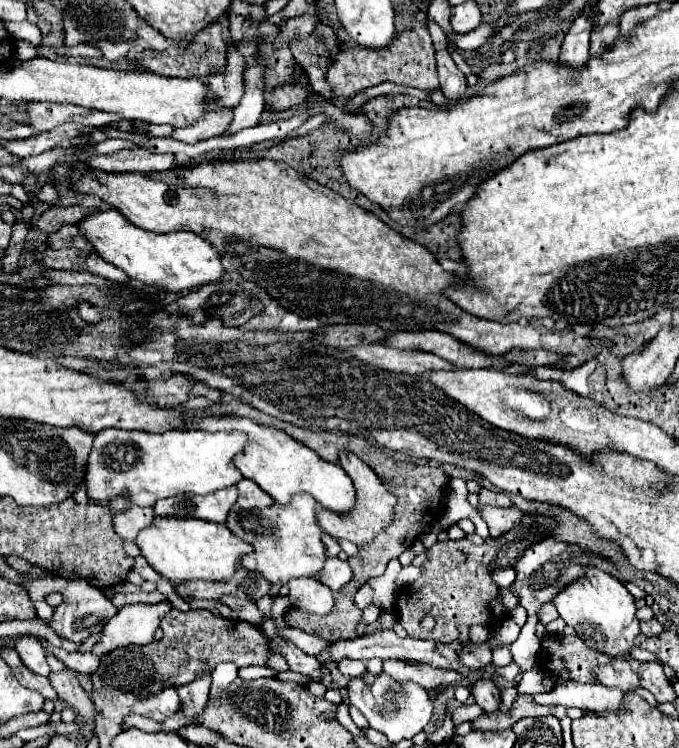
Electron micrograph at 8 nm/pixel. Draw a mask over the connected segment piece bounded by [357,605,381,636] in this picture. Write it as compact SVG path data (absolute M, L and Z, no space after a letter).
M367 606L367 608L363 610L363 620L357 624L357 626L359 626L359 628L357 628L357 630L359 630L357 634L359 634L359 636L363 636L363 634L367 632L367 628L369 628L371 624L375 624L375 622L377 622L380 613L381 610L377 608L377 606Z

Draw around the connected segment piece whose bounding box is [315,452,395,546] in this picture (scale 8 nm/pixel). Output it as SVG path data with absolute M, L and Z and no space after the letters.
M341 452L339 454L339 464L341 468L347 472L347 476L353 480L353 486L355 486L355 506L345 512L345 514L337 514L337 512L331 512L331 510L317 510L315 512L315 518L317 518L317 524L329 534L333 536L335 540L349 540L353 544L367 544L371 542L383 528L387 528L387 524L391 524L391 514L393 514L393 508L395 508L395 498L387 492L387 488L383 488L381 480L377 478L377 474L363 462L359 460L355 454L351 452Z

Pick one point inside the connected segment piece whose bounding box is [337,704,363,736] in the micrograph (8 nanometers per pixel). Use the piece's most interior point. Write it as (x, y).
(343, 715)

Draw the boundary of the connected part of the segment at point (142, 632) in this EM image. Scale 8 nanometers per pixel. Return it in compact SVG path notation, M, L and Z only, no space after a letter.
M171 602L159 604L125 604L117 616L113 616L105 628L93 654L107 654L119 646L127 644L147 644L153 642L153 634L161 624L161 618L171 610Z

